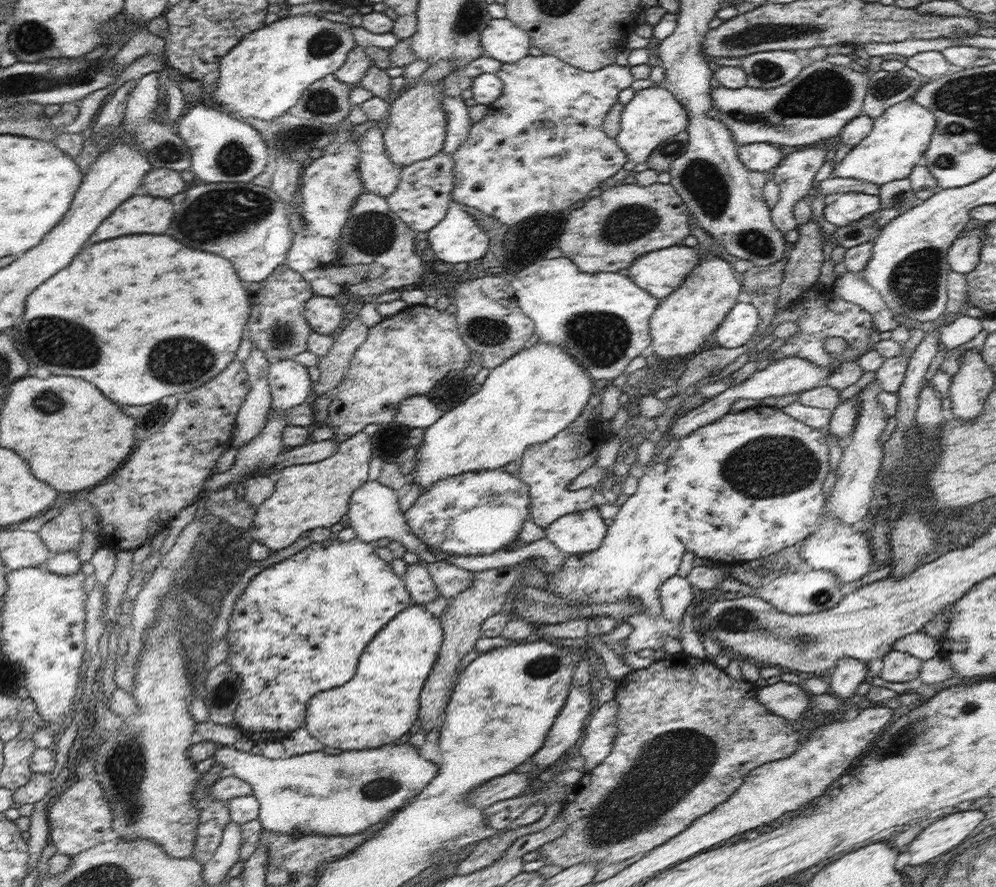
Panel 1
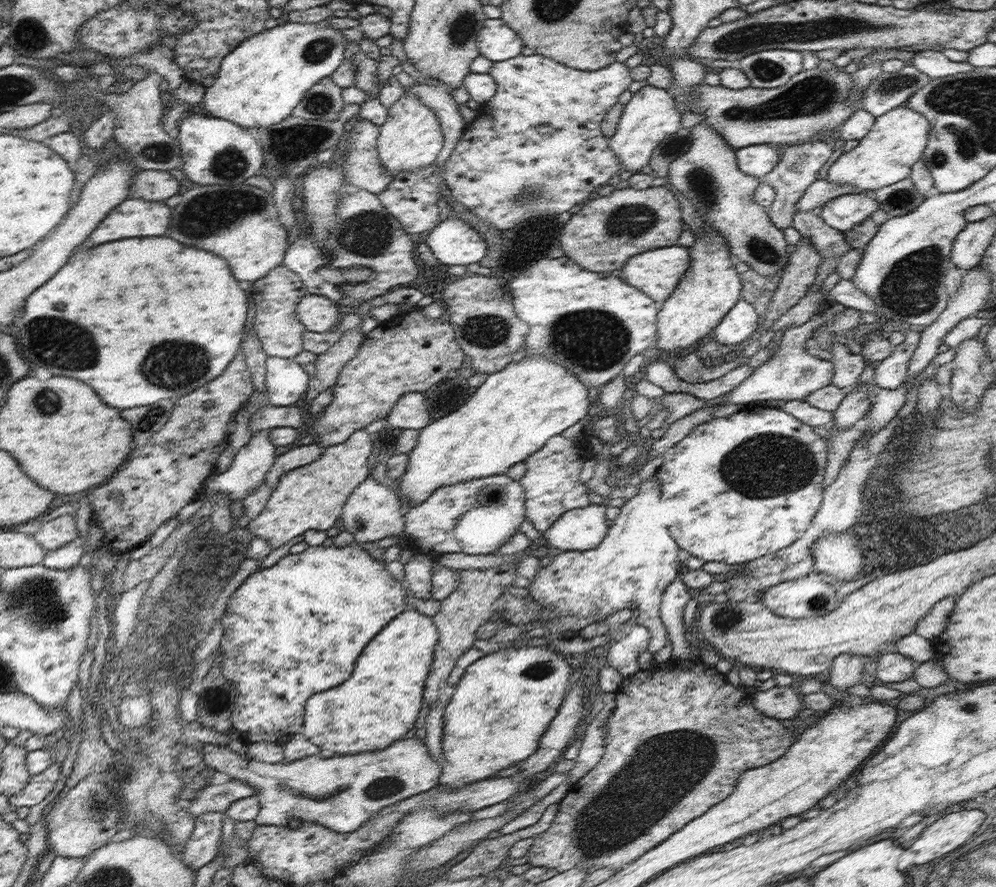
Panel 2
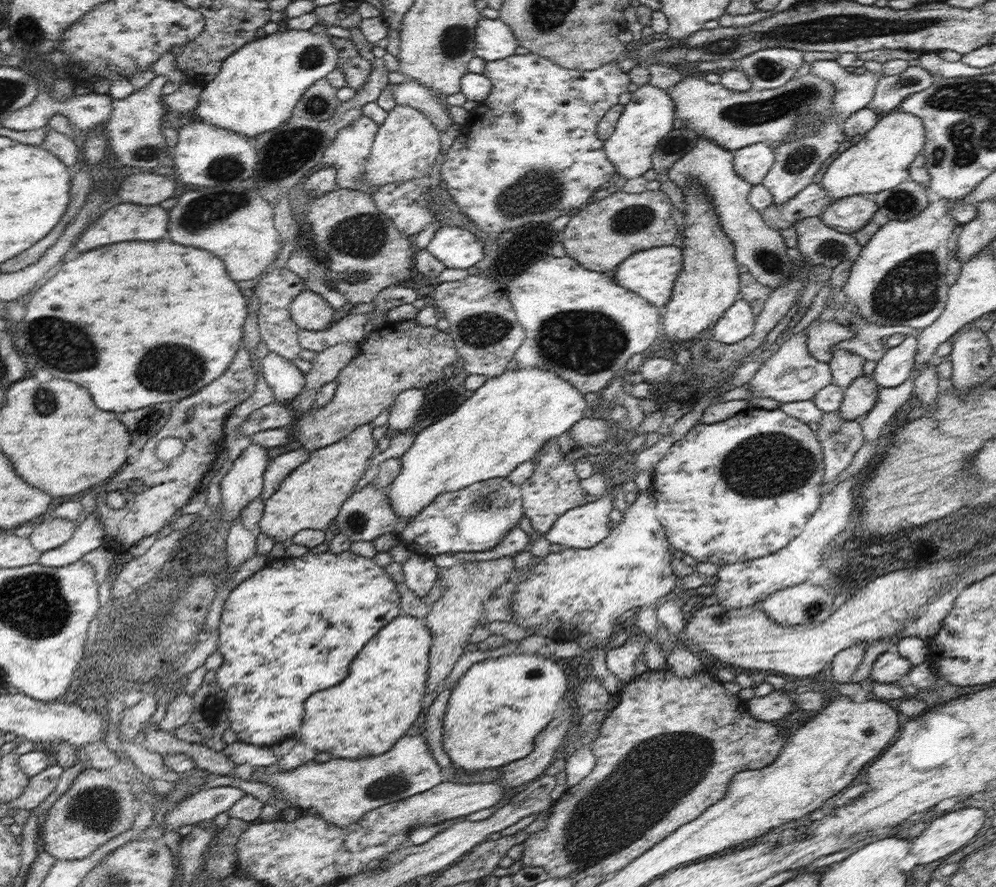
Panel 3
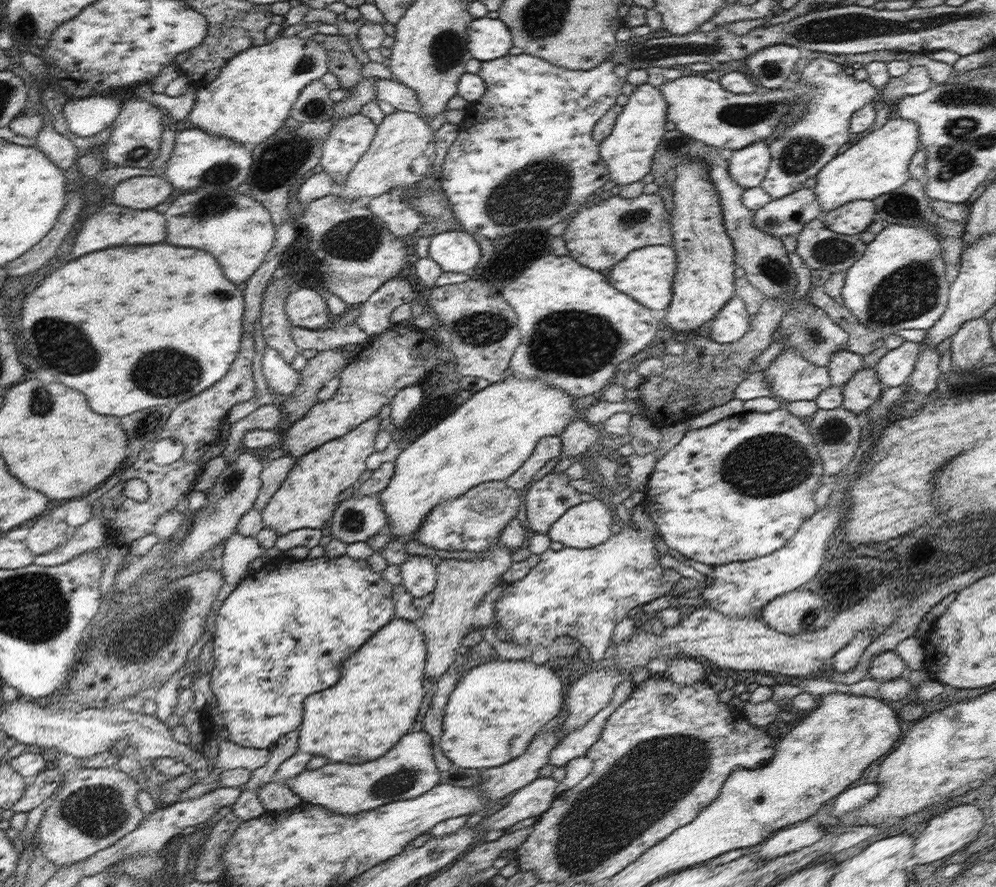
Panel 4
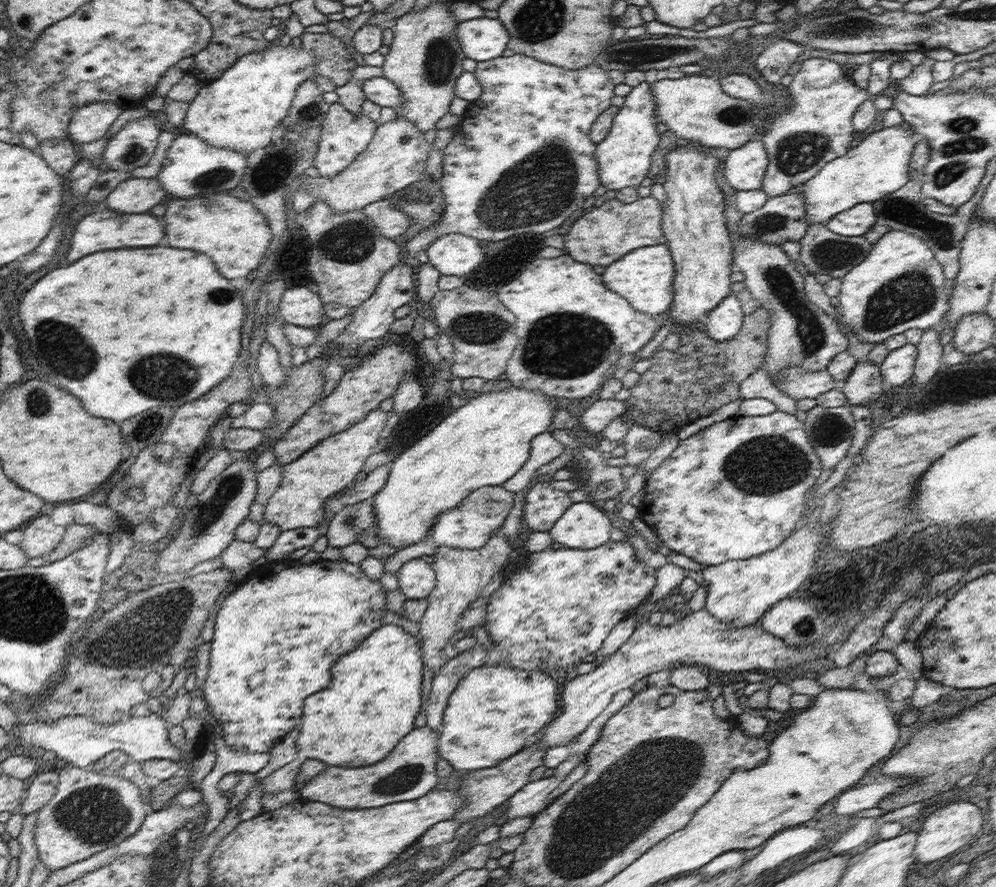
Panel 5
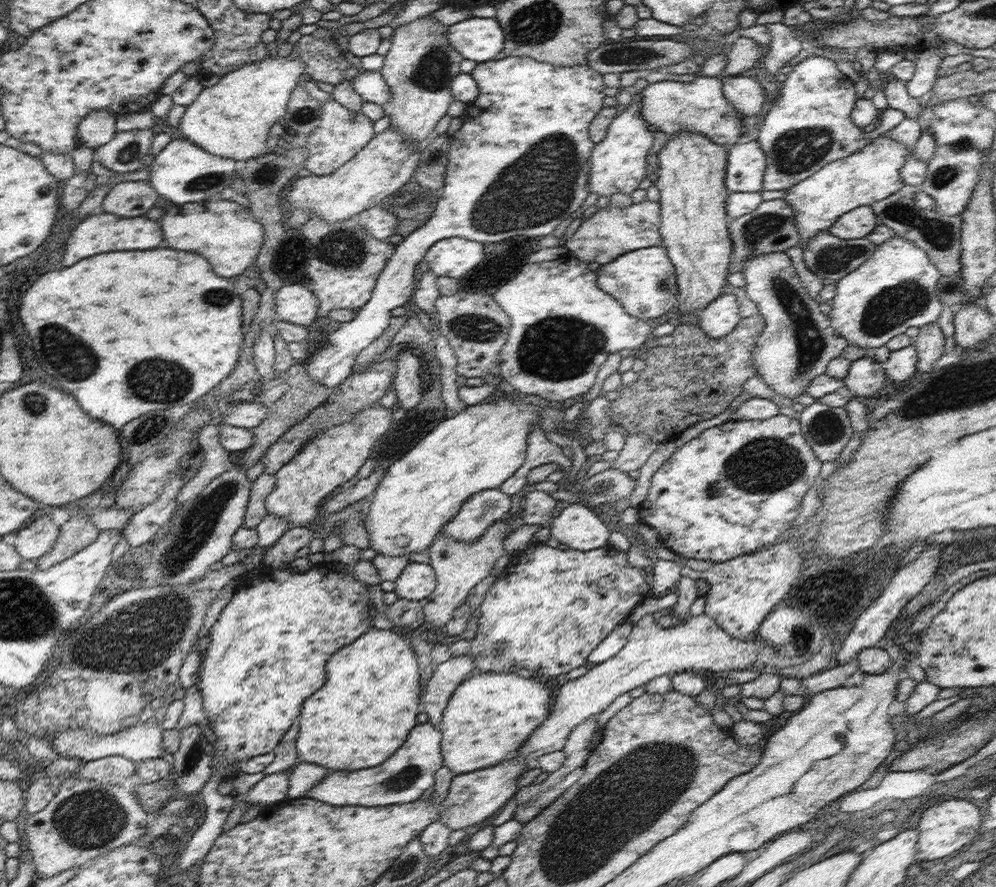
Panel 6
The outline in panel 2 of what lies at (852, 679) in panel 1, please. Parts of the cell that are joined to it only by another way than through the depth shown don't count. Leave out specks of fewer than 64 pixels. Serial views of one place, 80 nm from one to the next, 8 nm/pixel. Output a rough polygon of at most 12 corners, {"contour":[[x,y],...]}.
{"contour":[[838,655],[828,682],[840,691],[866,681],[862,655]]}

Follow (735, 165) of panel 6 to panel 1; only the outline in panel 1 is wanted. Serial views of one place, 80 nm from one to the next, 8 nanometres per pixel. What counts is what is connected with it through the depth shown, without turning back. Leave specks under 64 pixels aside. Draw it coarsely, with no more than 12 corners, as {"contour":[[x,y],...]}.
{"contour":[[770,143],[738,144],[744,167],[771,173],[786,151]]}

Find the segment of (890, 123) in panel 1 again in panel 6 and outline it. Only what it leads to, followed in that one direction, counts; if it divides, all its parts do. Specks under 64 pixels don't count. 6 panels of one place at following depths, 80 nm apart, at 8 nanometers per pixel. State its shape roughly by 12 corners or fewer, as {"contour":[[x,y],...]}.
{"contour":[[880,136],[788,189],[799,246],[905,185]]}

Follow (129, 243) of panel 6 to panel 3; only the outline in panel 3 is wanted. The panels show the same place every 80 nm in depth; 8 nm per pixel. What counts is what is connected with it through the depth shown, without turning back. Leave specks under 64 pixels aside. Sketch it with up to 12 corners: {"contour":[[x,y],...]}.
{"contour":[[115,202],[80,236],[78,252],[158,240],[168,212]]}

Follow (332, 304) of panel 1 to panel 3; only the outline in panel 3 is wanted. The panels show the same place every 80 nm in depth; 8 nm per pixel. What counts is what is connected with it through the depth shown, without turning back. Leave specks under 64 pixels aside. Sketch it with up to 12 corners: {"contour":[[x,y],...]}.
{"contour":[[304,290],[290,305],[299,328],[321,331],[335,310]]}

